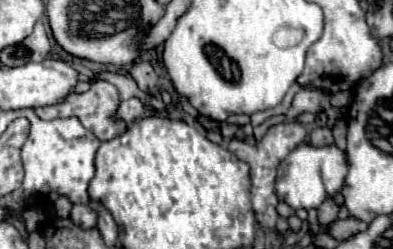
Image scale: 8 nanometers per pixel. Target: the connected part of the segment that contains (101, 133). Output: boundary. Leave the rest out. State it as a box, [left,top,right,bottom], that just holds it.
[35,80,127,140]

